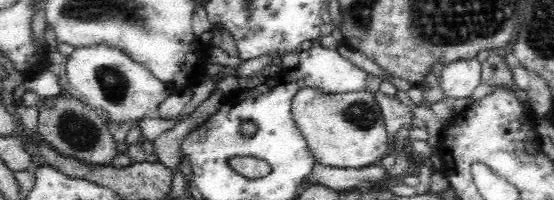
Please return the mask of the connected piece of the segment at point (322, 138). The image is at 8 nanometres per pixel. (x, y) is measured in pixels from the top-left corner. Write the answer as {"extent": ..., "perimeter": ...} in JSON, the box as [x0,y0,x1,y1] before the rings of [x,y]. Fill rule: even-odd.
{"extent":[292,88,388,169],"perimeter":[[[304,88],[292,100],[292,119],[320,165],[360,169],[388,155],[388,135],[379,104],[369,91],[322,94]]]}

